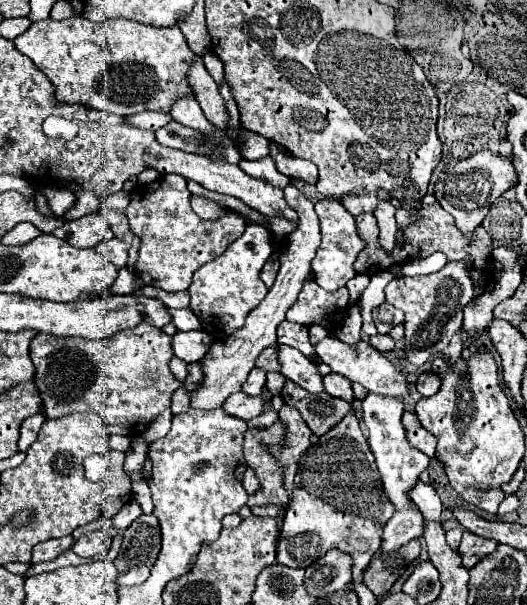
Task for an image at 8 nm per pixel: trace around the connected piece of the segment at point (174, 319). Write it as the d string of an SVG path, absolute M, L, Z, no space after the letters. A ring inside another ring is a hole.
M167 309L167 313L171 314L171 323L181 329L181 331L191 331L191 329L201 329L199 319L193 315L191 309Z

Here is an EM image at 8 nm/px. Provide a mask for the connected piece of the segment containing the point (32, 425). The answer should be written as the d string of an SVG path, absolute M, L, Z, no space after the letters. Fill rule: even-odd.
M39 411L39 413L35 413L35 415L31 415L31 417L27 417L23 423L21 423L21 435L19 435L19 451L27 451L29 449L29 445L37 439L37 433L39 433L39 427L43 425L43 421L45 421L45 415Z

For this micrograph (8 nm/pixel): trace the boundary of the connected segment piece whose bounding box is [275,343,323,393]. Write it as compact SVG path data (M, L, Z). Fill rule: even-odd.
M277 343L277 359L281 363L281 373L295 381L297 385L301 385L303 389L307 389L309 393L321 393L323 391L323 383L321 383L321 373L317 371L317 365L313 365L301 351L297 351L295 347Z

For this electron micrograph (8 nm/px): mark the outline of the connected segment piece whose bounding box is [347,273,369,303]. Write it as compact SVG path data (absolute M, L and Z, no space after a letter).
M357 273L349 283L347 283L347 287L351 289L349 291L349 295L351 295L351 303L355 301L355 299L359 299L361 297L361 293L363 293L363 289L369 285L369 277L365 275L365 273Z

